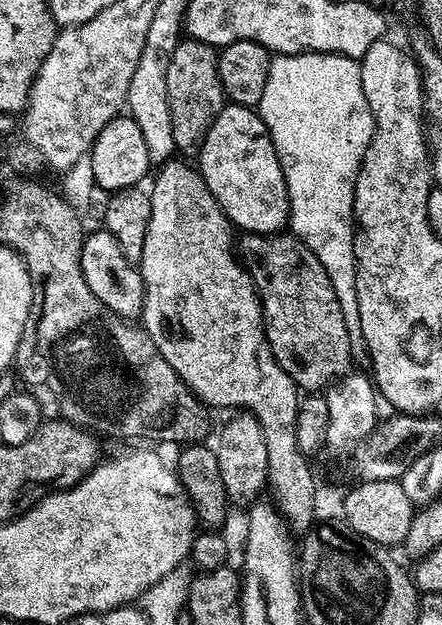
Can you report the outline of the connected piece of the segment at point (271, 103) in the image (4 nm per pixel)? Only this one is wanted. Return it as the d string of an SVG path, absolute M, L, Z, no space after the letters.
M342 54L276 55L269 64L263 100L259 100L255 109L271 136L271 144L275 144L275 156L279 156L287 184L288 229L293 237L315 252L319 264L323 264L323 272L327 272L327 280L331 280L331 288L335 288L335 300L339 300L339 308L343 308L343 324L347 324L352 365L357 368L368 367L369 349L363 340L363 324L359 324L359 296L355 288L357 261L353 251L353 189L361 161L373 139L373 117L367 96L363 96L361 63L356 58Z

